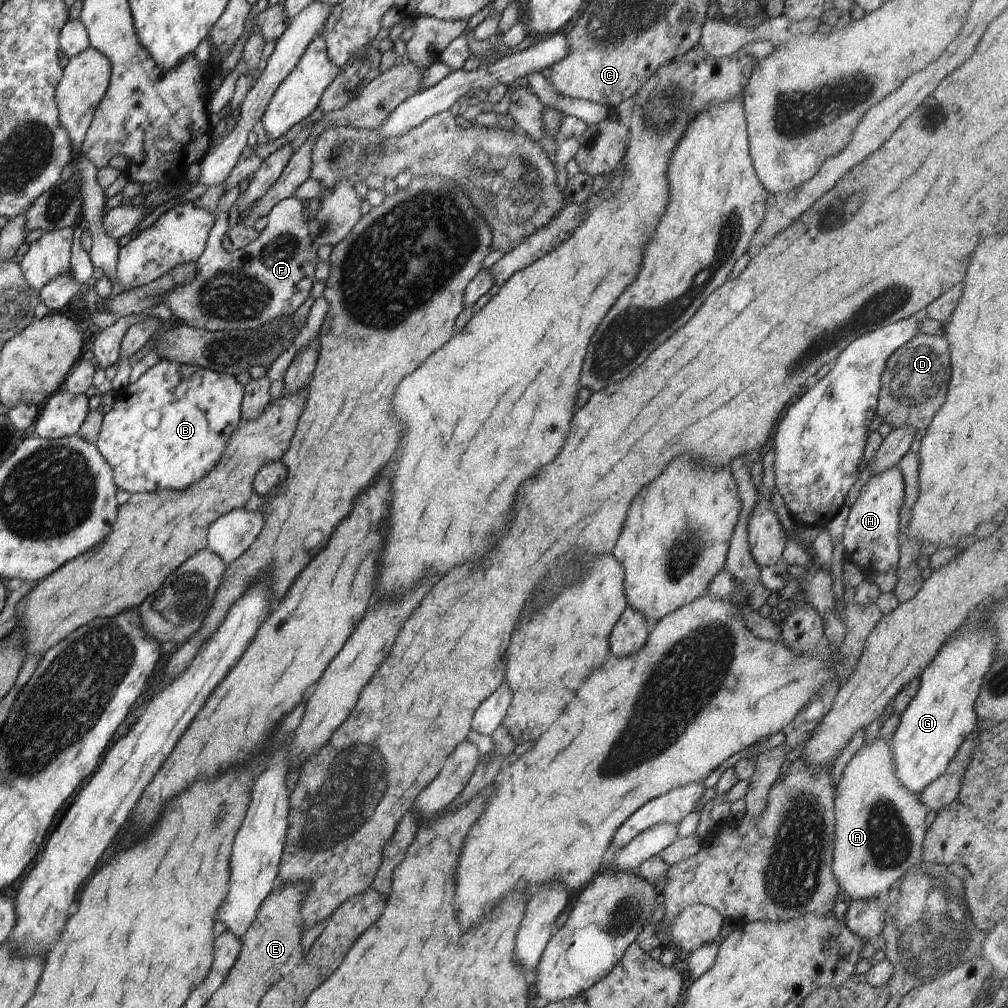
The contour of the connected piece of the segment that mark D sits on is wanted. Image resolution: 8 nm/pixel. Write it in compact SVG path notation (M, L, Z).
M919 332L903 344L886 361L881 376L876 414L892 426L892 430L908 425L914 430L927 429L944 404L950 382L948 341L944 334L929 335Z

